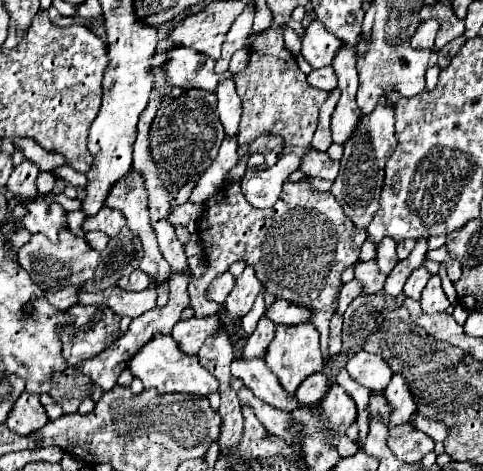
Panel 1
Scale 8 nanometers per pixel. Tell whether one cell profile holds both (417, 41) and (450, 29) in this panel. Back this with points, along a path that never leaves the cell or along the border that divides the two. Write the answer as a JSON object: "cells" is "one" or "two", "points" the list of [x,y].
{"cells":"two","points":[[423,21],[426,21],[430,18],[437,18],[439,20],[439,25],[441,25],[440,31],[437,33],[435,44],[432,50]]}

